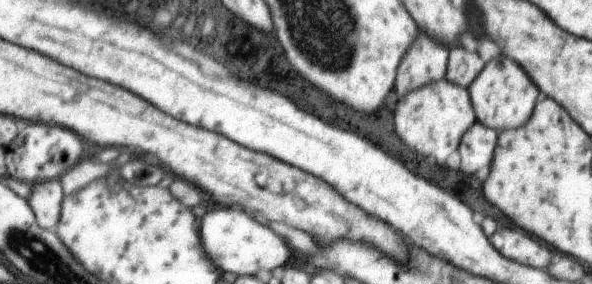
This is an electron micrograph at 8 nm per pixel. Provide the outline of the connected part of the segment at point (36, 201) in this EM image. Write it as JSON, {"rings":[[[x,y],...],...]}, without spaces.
{"rings":[[[62,180],[40,181],[33,186],[34,193],[27,198],[36,212],[38,223],[43,225],[44,229],[56,232],[62,217],[62,207],[66,201]]]}

